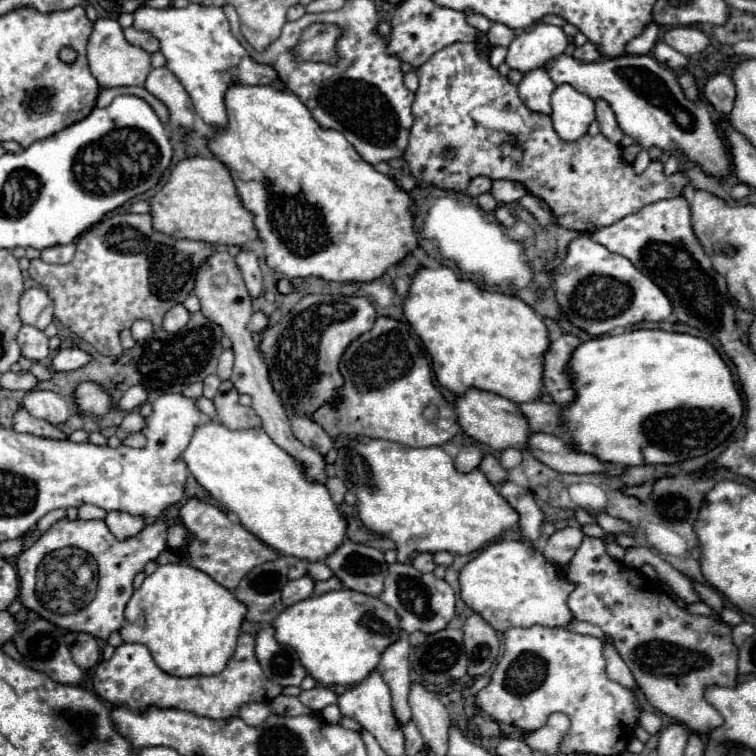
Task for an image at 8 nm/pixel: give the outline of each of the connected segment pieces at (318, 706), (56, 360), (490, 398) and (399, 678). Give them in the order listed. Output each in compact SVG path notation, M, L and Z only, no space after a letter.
M317 685L317 687L309 689L309 691L301 691L299 699L301 699L303 705L307 705L307 707L311 707L311 709L315 709L315 711L321 711L321 709L327 707L327 705L337 703L339 695L337 695L335 691L331 691L329 687Z
M79 347L59 349L53 357L53 369L55 371L75 371L89 361L91 361L91 355L85 353L83 349L79 349Z
M469 389L463 397L457 397L455 411L457 411L457 421L459 421L461 429L469 437L489 445L495 451L503 451L507 447L525 447L527 439L531 435L531 427L527 423L525 413L519 409L519 405L501 395L495 395L495 393Z
M401 637L397 643L387 647L383 653L377 671L385 679L385 683L391 689L393 695L393 709L401 725L411 719L411 707L409 707L409 689L411 689L411 679L409 679L409 665L407 665L407 655L409 655L409 643L405 637Z

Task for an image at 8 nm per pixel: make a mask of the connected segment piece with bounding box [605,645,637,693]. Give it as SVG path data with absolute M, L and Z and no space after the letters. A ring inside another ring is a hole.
M605 645L605 659L607 659L607 677L635 693L637 683L635 683L631 671L629 671L627 663L621 659L621 655L617 653L617 649L613 645Z

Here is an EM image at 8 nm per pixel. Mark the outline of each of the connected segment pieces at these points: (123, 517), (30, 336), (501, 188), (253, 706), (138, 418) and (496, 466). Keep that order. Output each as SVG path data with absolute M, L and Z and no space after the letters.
M109 511L105 517L105 523L117 539L127 539L131 535L137 535L145 527L145 517L131 515L125 511Z
M23 325L17 335L17 343L21 347L21 353L29 361L43 361L45 357L49 357L47 341L49 339L45 337L45 333L37 327L31 327L31 325Z
M495 181L491 187L491 195L495 195L495 199L499 203L513 203L519 201L521 197L527 195L527 189L521 183L515 181Z
M245 703L239 711L239 717L251 725L251 727L257 727L261 725L265 719L271 717L271 707L267 703Z
M131 411L131 413L123 419L121 427L117 429L117 437L123 441L123 439L127 439L127 437L133 435L133 433L141 433L141 431L145 429L145 425L147 425L145 417L143 417L139 411Z
M485 455L479 469L487 475L487 479L493 483L493 485L499 485L503 481L507 481L507 471L501 467L499 459L493 457L493 455Z

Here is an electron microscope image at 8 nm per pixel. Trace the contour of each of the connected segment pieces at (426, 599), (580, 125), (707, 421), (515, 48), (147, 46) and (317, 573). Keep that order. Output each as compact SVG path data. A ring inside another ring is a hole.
M393 563L391 571L387 575L387 583L385 583L385 591L383 595L379 595L379 599L383 599L391 609L395 609L401 615L401 623L403 623L403 631L405 633L435 633L441 631L449 625L449 621L455 615L455 591L453 587L443 581L437 579L433 573L423 573L417 571L411 563Z
M559 85L551 95L551 107L553 127L563 141L577 141L587 135L595 119L595 103L587 95L577 93L571 85Z
M631 329L621 335L595 337L575 349L569 371L577 399L571 407L565 407L563 415L567 415L567 423L563 427L573 433L579 451L593 453L607 463L633 467L699 457L723 445L743 419L743 399L735 387L731 369L707 339L687 333Z
M539 23L531 33L517 33L513 43L509 45L505 63L509 65L509 69L525 75L533 69L545 67L547 63L551 63L551 59L557 59L567 45L569 39L565 37L561 27Z
M129 27L129 29L125 29L125 37L127 37L129 43L135 43L135 45L143 47L149 53L159 51L159 39L149 31L137 31L135 27Z
M325 561L309 563L307 573L309 573L309 577L311 577L311 579L315 579L315 581L325 581L325 579L329 579L329 577L333 575L333 571L327 567L327 563L325 563Z

